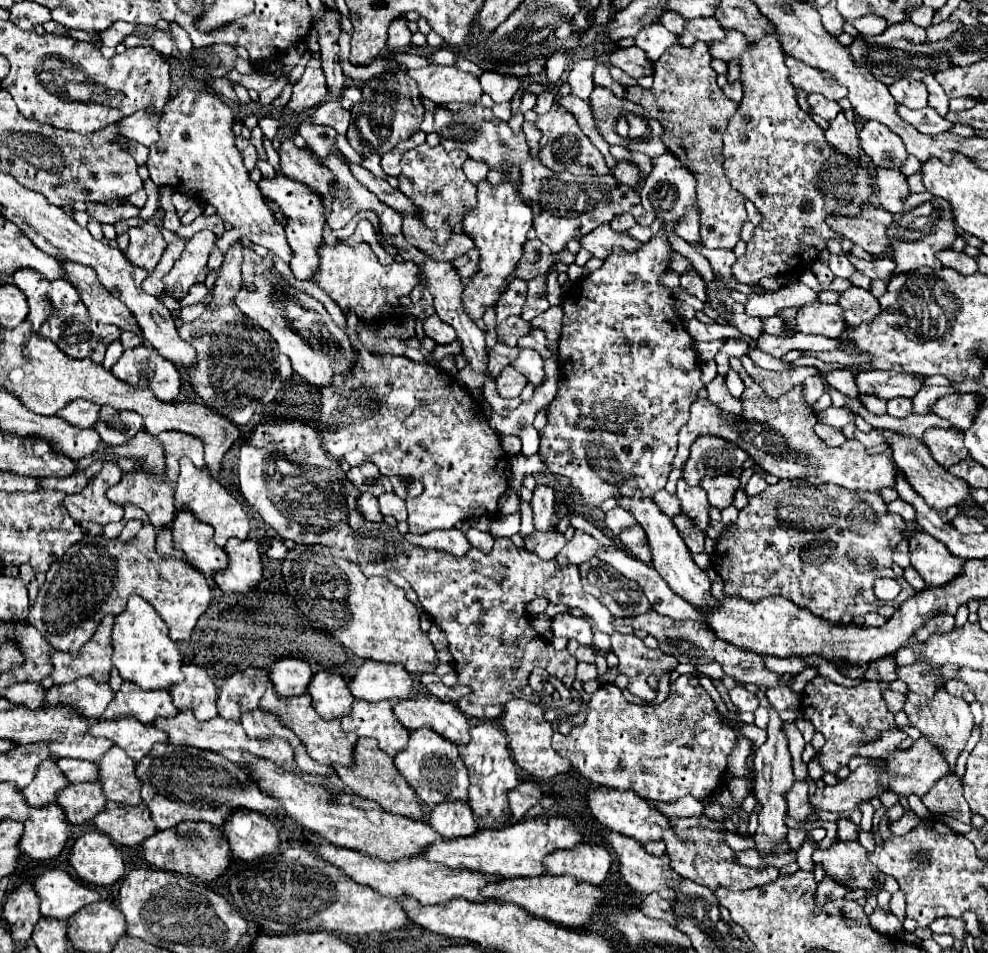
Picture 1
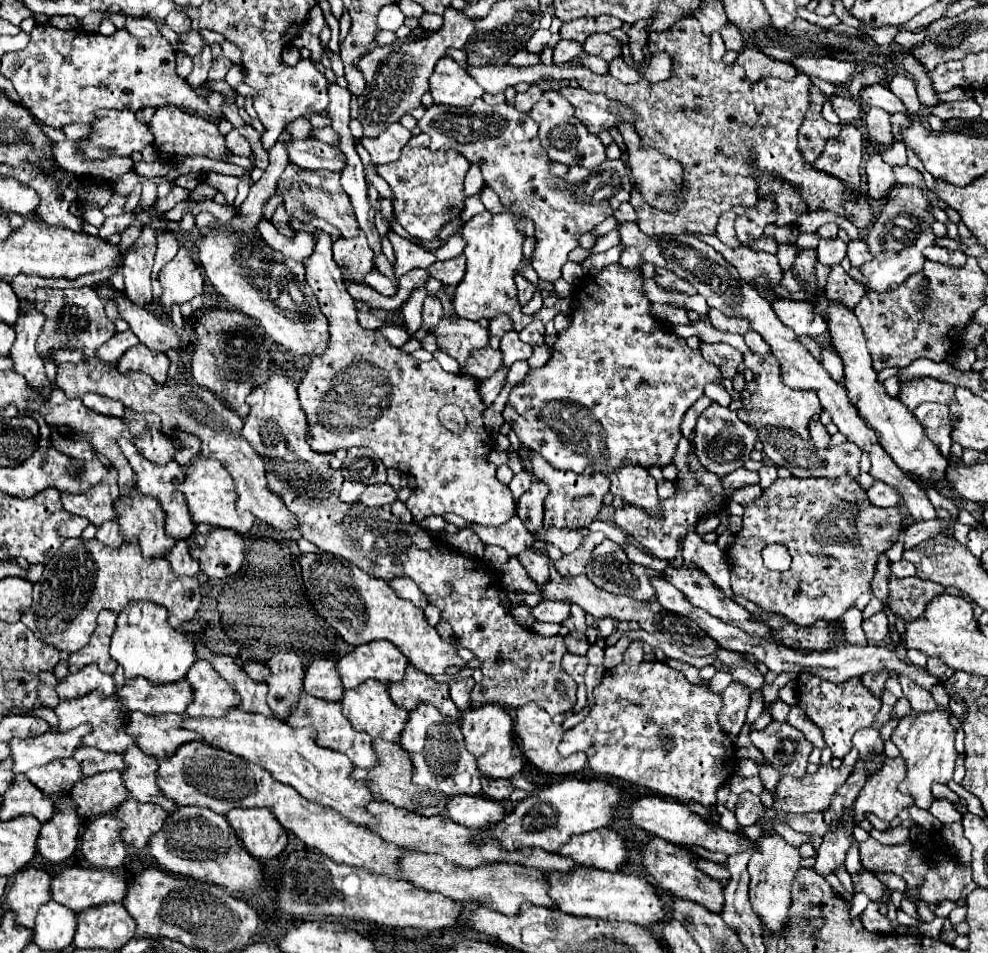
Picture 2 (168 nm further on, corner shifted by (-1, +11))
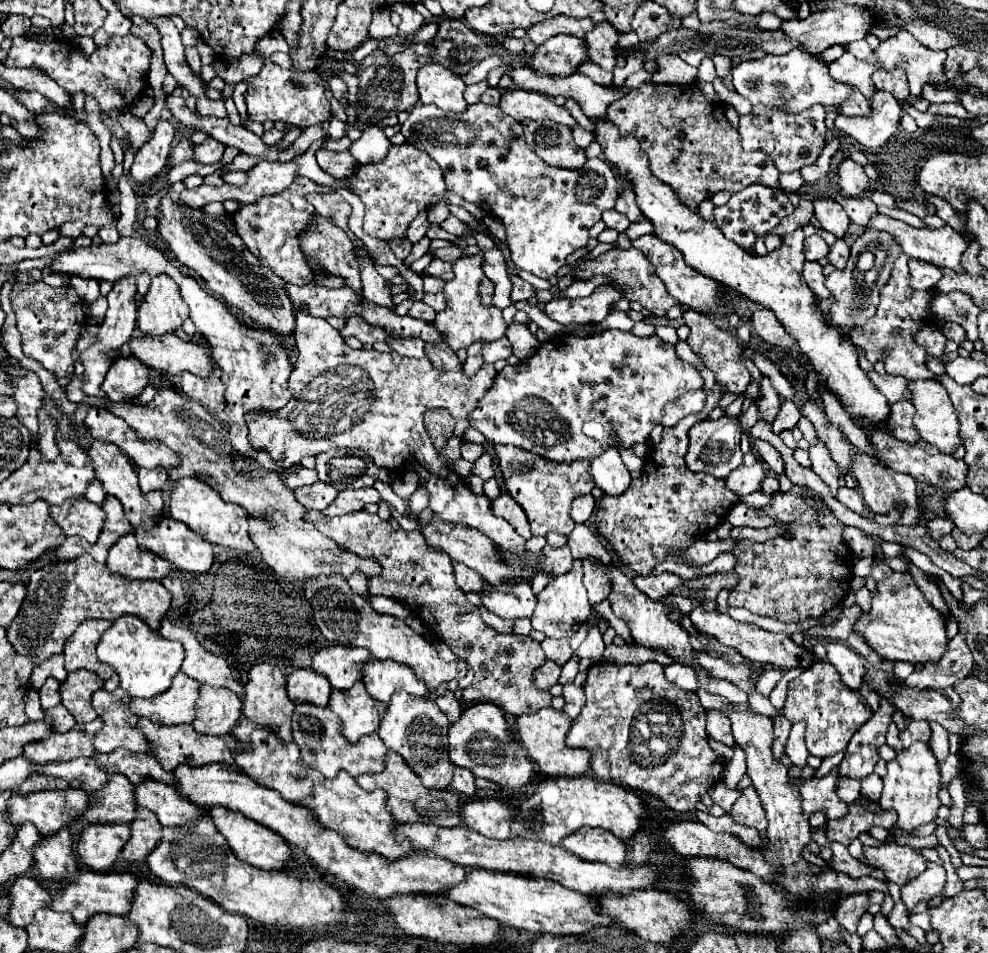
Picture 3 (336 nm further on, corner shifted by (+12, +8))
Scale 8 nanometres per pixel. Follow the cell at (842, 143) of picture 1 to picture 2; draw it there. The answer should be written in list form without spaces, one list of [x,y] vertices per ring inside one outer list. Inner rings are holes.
[[[843,125],[839,137],[829,139],[813,169],[843,179],[851,191],[859,191],[859,163],[863,155],[861,131],[853,125]]]

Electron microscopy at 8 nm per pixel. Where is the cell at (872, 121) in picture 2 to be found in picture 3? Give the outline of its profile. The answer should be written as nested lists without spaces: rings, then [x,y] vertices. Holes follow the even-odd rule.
[[[854,88],[854,98],[848,98],[844,106],[840,106],[840,112],[846,116],[870,116],[870,104],[868,100]]]

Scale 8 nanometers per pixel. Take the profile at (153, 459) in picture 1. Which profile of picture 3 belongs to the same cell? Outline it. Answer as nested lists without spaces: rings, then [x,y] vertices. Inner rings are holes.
[[[134,532],[118,538],[118,542],[108,552],[106,566],[130,580],[162,580],[172,570],[170,562],[138,546]]]

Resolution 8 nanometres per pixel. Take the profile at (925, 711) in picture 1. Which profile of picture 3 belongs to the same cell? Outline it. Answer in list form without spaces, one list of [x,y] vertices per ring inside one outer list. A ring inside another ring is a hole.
[[[912,742],[910,748],[896,750],[896,760],[888,762],[888,774],[884,776],[884,790],[880,796],[880,804],[888,810],[896,810],[898,822],[904,832],[912,834],[912,830],[920,824],[932,822],[936,818],[936,812],[940,808],[938,800],[940,790],[940,770],[938,760],[928,746],[928,742]]]

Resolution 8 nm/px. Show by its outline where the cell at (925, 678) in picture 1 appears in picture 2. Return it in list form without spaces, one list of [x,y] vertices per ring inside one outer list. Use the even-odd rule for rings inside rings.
[[[901,677],[899,683],[901,683],[903,695],[905,695],[905,699],[909,699],[913,711],[925,713],[925,711],[935,711],[937,709],[937,703],[933,701],[933,697],[931,697],[929,691],[925,691],[919,685],[911,683],[911,679],[907,679],[907,677]]]

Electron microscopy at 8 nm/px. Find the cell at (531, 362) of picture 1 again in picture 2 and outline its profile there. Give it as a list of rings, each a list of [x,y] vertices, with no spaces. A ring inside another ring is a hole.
[[[509,331],[507,335],[503,335],[499,349],[503,353],[503,363],[507,367],[511,367],[511,363],[515,363],[519,359],[529,359],[531,351],[533,351],[533,347],[523,343],[515,331]]]

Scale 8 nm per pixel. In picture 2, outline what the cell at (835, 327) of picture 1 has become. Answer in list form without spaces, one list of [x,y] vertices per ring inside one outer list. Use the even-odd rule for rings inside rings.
[[[777,299],[771,303],[775,315],[791,327],[797,335],[817,337],[827,331],[827,323],[821,315],[813,311],[813,305],[807,301],[789,301],[789,299]]]

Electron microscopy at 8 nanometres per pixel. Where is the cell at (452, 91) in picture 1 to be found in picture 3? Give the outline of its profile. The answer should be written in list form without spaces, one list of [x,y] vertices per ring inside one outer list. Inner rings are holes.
[[[428,62],[418,70],[418,92],[422,104],[436,104],[446,114],[466,110],[464,100],[464,80],[452,70],[446,70],[438,62]]]

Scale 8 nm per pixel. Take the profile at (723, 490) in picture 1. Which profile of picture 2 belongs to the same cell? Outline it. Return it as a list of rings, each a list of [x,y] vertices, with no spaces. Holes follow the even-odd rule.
[[[747,469],[733,471],[731,475],[723,477],[723,495],[727,495],[727,489],[741,489],[745,485],[755,485],[755,483],[759,483],[759,473]]]

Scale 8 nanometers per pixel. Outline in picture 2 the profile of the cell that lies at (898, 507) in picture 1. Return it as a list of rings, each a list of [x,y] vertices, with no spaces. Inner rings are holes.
[[[875,481],[869,489],[867,489],[867,501],[875,507],[895,507],[901,499],[899,493],[895,489],[891,489],[889,485]]]

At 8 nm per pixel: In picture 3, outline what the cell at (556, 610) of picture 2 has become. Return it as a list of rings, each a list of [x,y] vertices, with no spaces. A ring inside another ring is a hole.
[[[518,580],[512,592],[498,590],[494,586],[484,590],[482,604],[504,620],[522,620],[522,618],[532,618],[538,598],[534,596],[530,582]]]

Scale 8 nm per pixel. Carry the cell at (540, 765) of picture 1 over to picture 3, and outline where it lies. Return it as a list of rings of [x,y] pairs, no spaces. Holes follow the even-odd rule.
[[[542,708],[534,714],[522,714],[516,718],[516,726],[518,726],[518,738],[530,758],[530,762],[546,776],[582,776],[588,772],[590,762],[588,762],[588,754],[586,750],[574,750],[574,748],[566,748],[564,738],[572,726],[572,720],[562,714],[556,712],[554,708]]]

